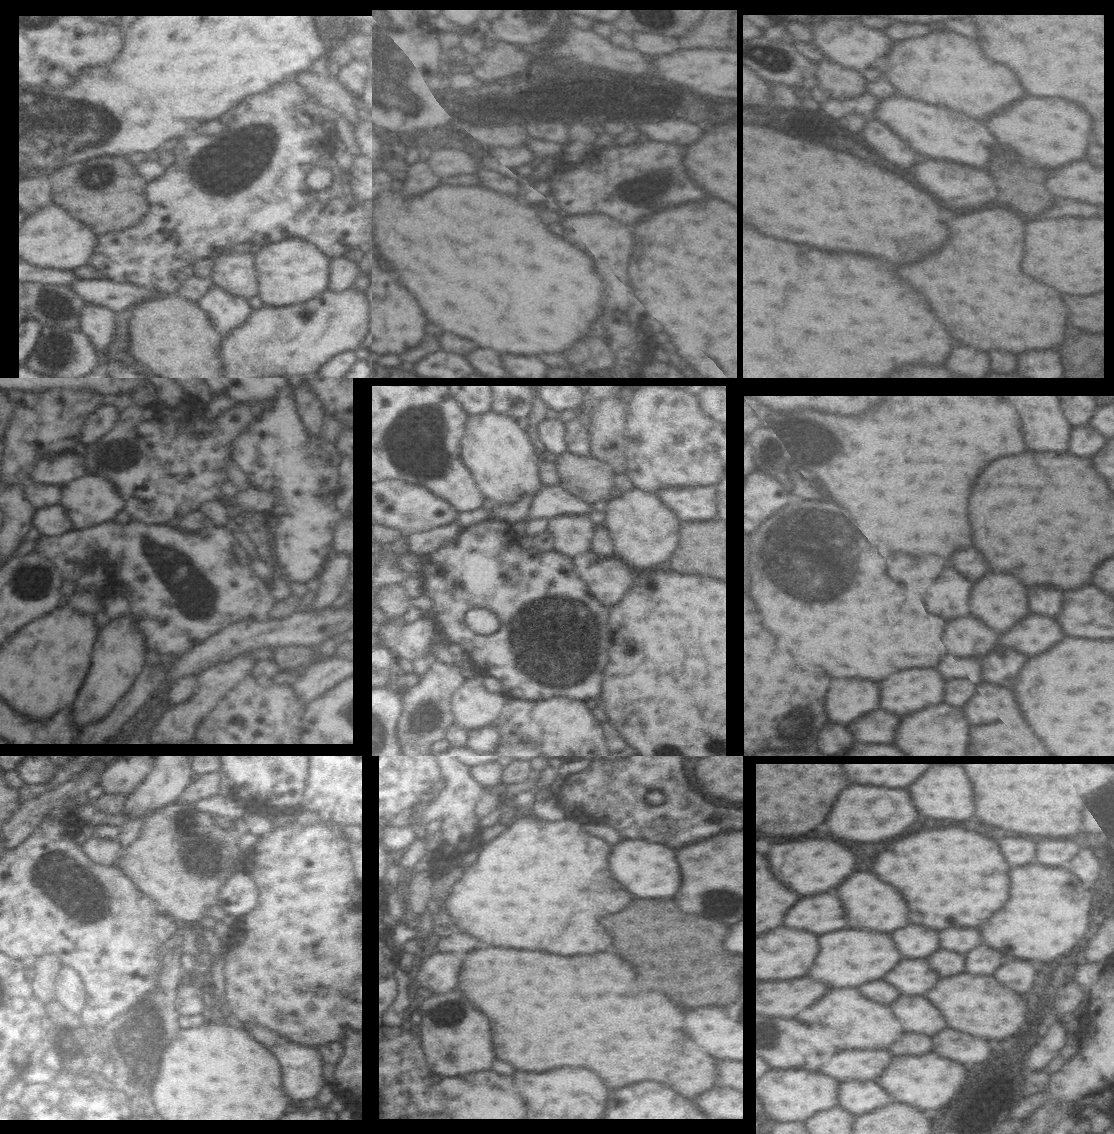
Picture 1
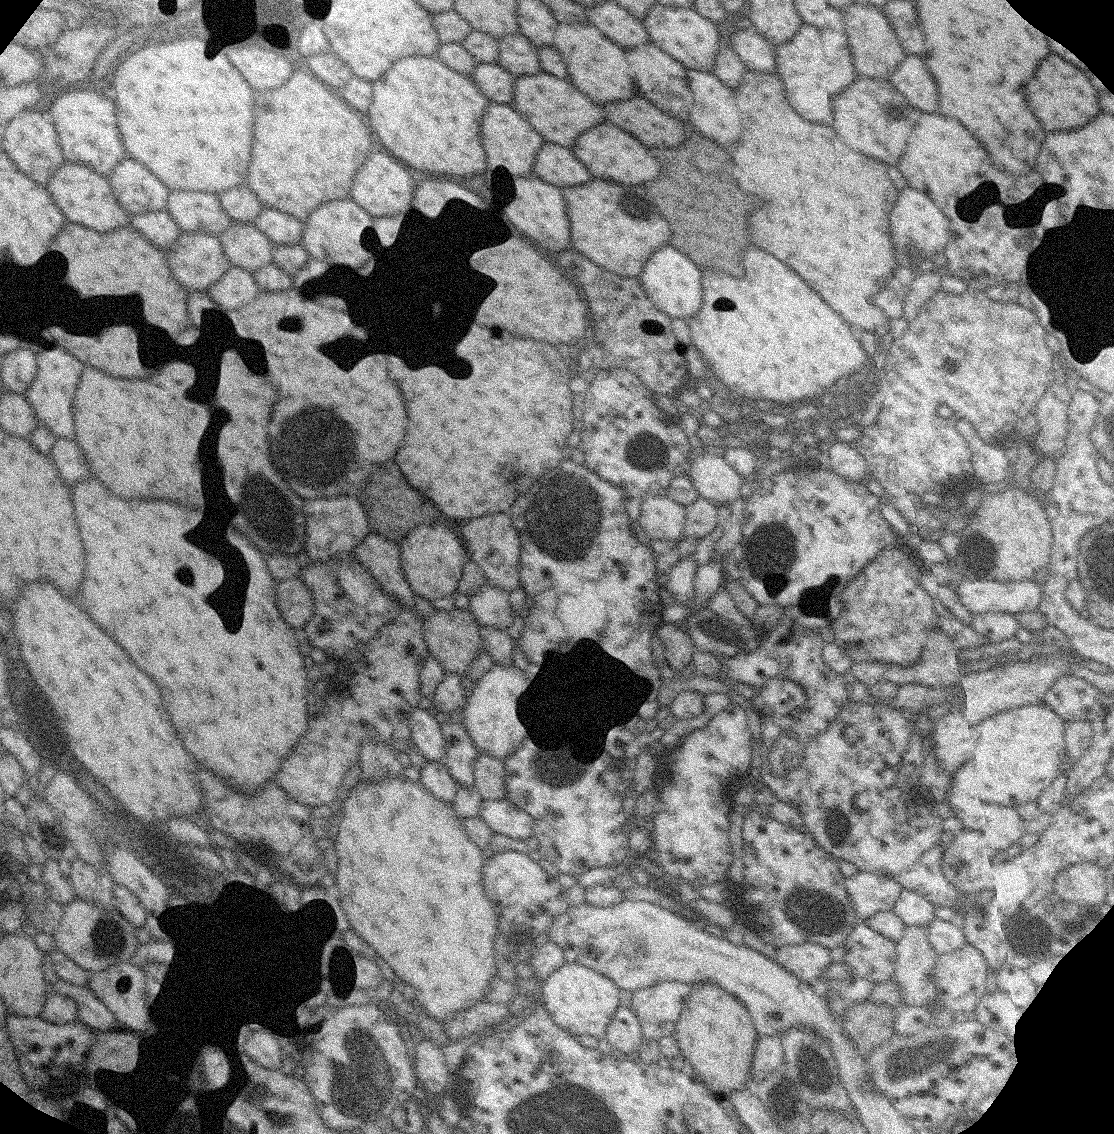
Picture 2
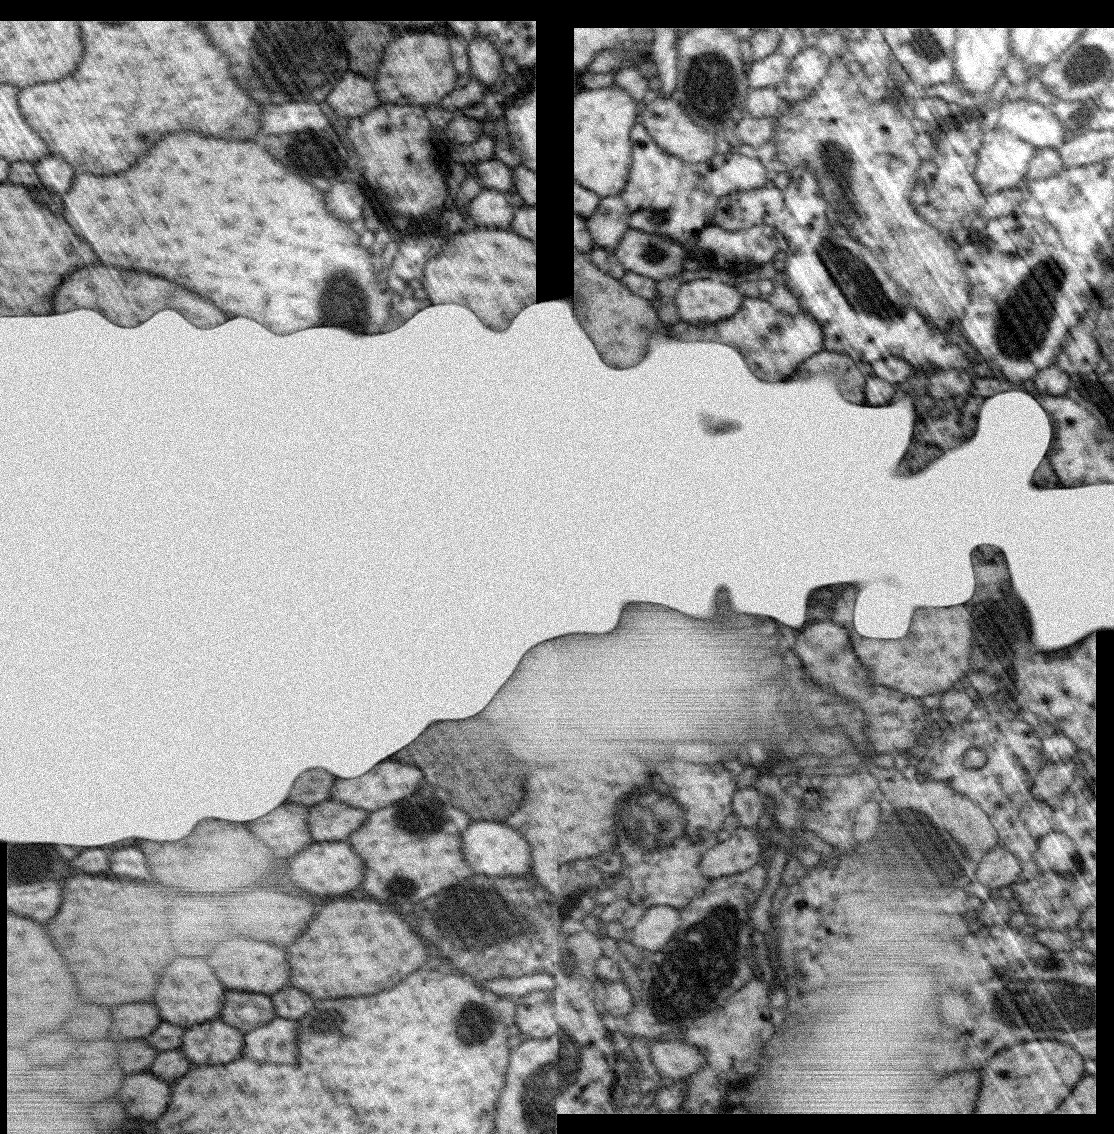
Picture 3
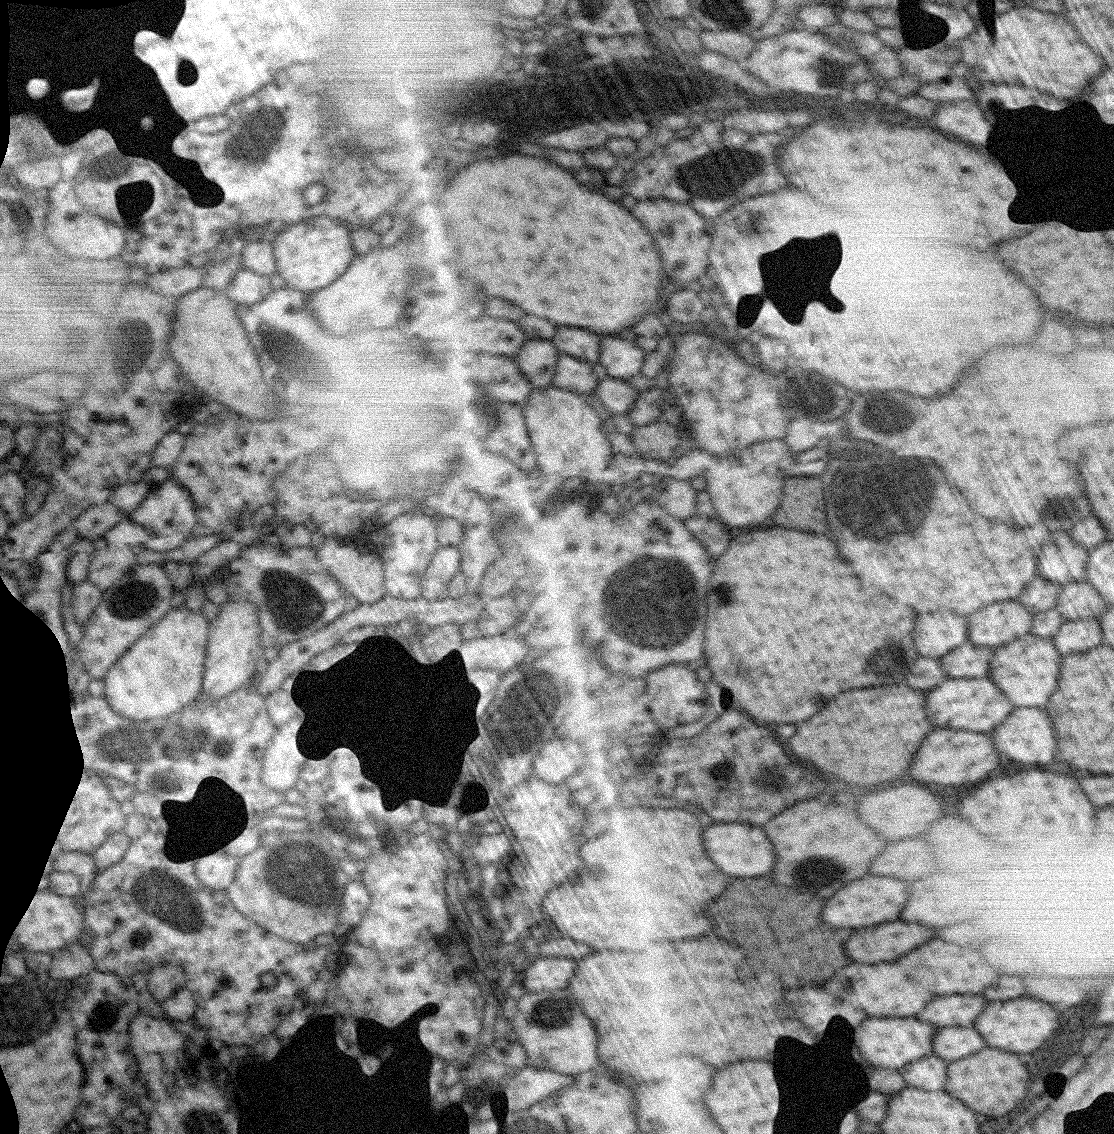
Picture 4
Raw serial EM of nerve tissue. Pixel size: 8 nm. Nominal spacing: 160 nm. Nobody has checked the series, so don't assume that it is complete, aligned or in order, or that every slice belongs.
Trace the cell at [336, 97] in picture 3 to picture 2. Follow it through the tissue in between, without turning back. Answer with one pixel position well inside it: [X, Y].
[381, 557]

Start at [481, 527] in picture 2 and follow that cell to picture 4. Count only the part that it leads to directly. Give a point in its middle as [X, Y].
[716, 538]

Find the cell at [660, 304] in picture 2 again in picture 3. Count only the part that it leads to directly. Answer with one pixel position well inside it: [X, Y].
[495, 848]

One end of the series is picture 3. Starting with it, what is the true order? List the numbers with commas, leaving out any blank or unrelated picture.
3, 4, 1, 2

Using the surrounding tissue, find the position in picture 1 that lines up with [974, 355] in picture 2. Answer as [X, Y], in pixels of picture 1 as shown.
[311, 977]

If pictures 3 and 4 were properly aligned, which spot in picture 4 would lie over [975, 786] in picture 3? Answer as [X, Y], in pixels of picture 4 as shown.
[259, 950]

